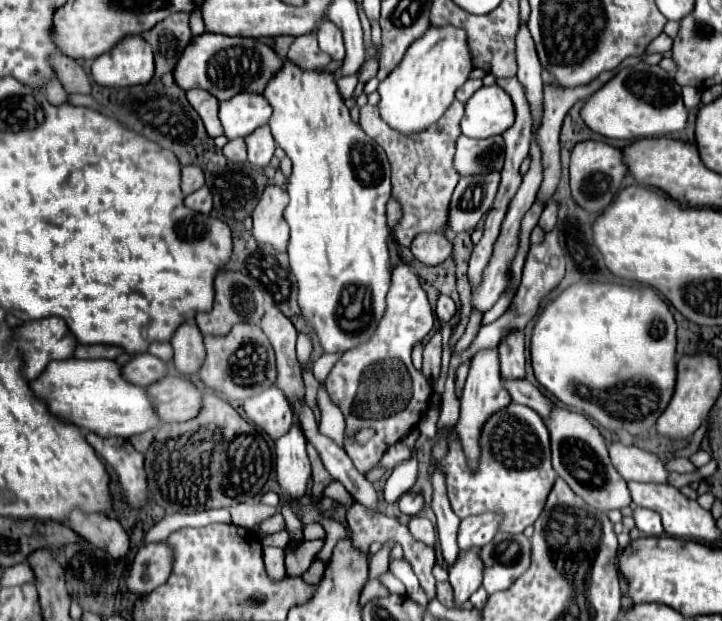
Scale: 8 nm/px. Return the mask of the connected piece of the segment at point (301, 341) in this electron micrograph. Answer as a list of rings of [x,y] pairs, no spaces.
[[[299,334],[299,338],[297,338],[297,358],[299,358],[299,362],[307,362],[307,358],[311,356],[311,338],[309,338],[309,334]]]

